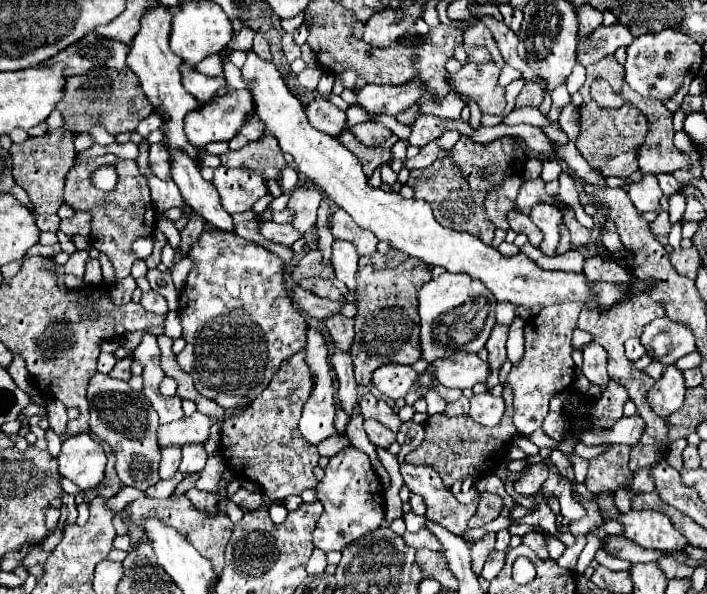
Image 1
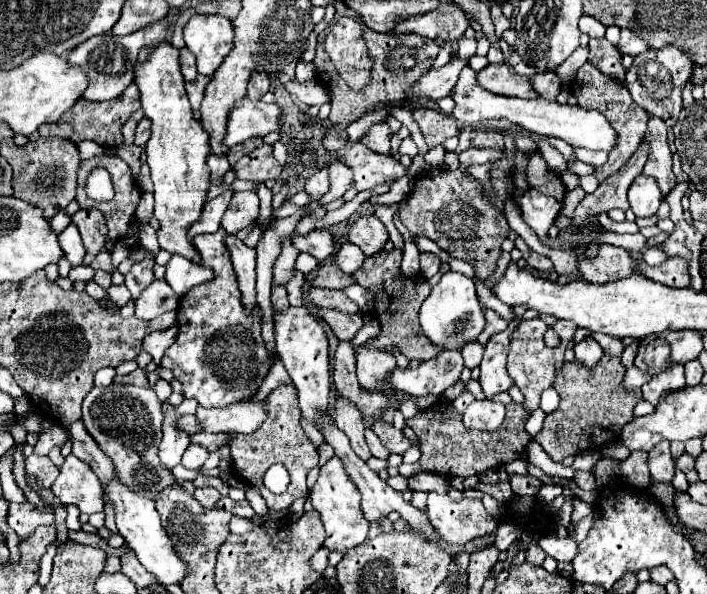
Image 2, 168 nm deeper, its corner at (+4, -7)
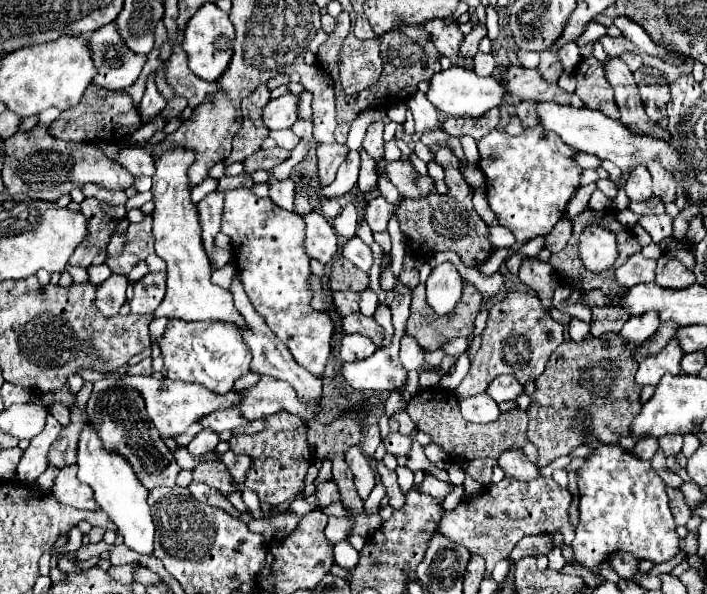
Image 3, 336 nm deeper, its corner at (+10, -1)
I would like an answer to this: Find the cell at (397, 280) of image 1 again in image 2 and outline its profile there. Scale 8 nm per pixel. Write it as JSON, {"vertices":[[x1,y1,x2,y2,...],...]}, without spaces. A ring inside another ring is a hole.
{"vertices":[[393,249,393,251,379,251,371,257,367,257,363,261,363,267,359,267,359,271,353,273,355,283,359,283,361,287,373,291,373,307,375,307,375,315,381,323,381,331,375,339,367,341,365,347,379,347,383,351,389,351,391,347,399,345,399,351,407,357,407,359,417,359,417,361,427,361,433,359,441,347,433,345,429,339,425,339,417,313,419,307,423,303,423,299,429,295,429,283,425,285,425,279,421,275,413,275,407,277,401,271,401,259,403,259,403,251]]}

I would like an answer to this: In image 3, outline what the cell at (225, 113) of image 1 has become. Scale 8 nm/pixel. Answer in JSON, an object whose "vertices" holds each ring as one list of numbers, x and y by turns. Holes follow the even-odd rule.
{"vertices":[[287,93,279,99,271,99,263,109,263,123,269,129,291,129,299,115,299,95]]}

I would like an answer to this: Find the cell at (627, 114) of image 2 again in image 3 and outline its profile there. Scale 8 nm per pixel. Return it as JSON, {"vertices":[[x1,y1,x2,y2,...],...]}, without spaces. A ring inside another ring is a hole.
{"vertices":[[583,57,573,73,577,77,575,93,585,101,585,105,603,111,607,117,619,119,619,109,613,99,613,89,605,81,601,63,595,61,595,57]]}

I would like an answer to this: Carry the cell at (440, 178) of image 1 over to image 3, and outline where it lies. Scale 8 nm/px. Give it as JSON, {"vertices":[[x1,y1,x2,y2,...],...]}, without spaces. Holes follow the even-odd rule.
{"vertices":[[441,147,435,154,438,164,445,165,445,183,449,191,439,195,437,191,429,193,423,199,401,199,397,209,397,221,401,233,407,237,407,247,411,255,429,255,437,251,455,251,465,265,481,265,493,255,493,245,487,239,487,225,473,209,471,187,463,181,463,175,457,169,458,159,446,147]]}

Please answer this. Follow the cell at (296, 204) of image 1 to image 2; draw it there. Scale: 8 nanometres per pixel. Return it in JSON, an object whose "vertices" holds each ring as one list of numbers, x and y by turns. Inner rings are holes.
{"vertices":[[319,169,311,175,311,179,305,183,305,191,311,195,311,201,319,201,329,191,329,177,327,169]]}

